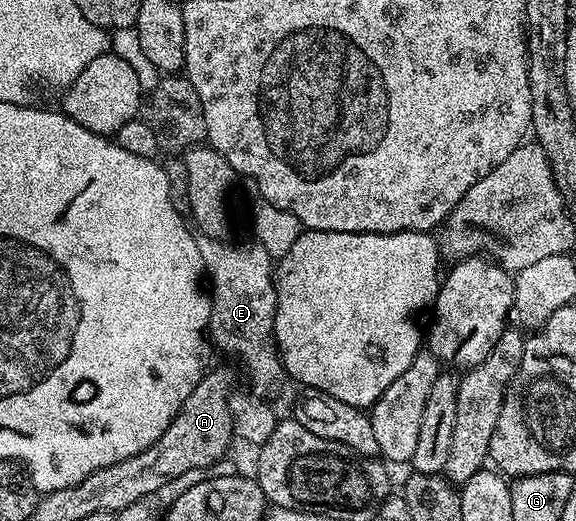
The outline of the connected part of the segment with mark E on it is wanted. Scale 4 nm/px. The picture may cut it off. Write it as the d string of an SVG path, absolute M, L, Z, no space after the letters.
M206 234L198 237L201 262L209 281L211 297L209 336L218 351L220 348L243 363L255 395L266 397L271 383L284 375L279 346L275 343L277 294L273 261L265 246L258 242L230 244L229 241Z

